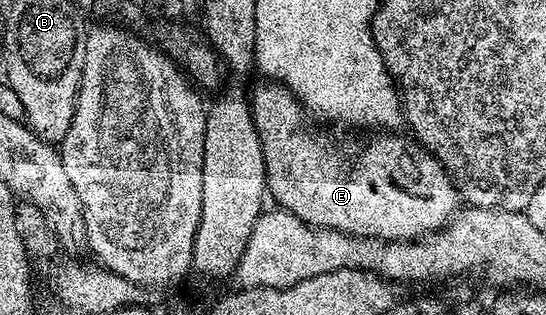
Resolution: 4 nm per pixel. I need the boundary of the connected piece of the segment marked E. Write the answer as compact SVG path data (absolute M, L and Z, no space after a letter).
M260 82L253 92L250 92L250 107L252 109L252 121L258 130L258 138L262 142L262 154L264 155L264 183L269 197L277 200L283 211L294 214L303 224L310 224L313 228L328 228L332 232L345 232L347 236L369 236L375 240L419 240L420 237L436 232L443 228L453 216L457 215L462 204L462 197L456 191L456 183L448 175L448 171L432 157L430 152L421 150L415 143L407 144L400 134L376 134L372 141L365 146L364 152L360 152L351 160L348 156L340 156L340 152L328 140L319 140L314 133L308 129L304 121L305 109L299 100L288 91L287 88L275 82Z

